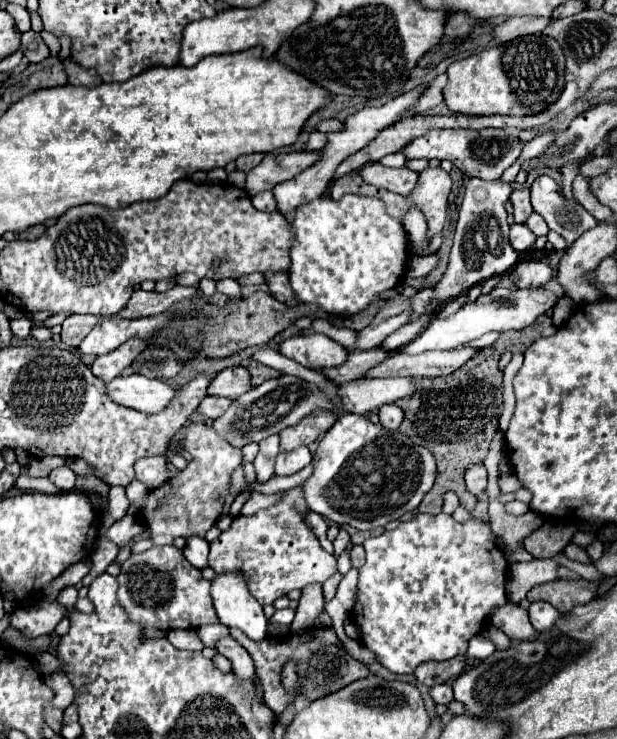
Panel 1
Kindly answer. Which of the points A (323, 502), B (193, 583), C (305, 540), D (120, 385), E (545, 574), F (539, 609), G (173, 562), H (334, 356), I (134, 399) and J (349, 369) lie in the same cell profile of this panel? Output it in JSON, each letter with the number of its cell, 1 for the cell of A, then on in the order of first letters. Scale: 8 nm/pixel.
{"A":1,"B":2,"C":3,"D":4,"E":5,"F":6,"G":2,"H":7,"I":4,"J":8}

